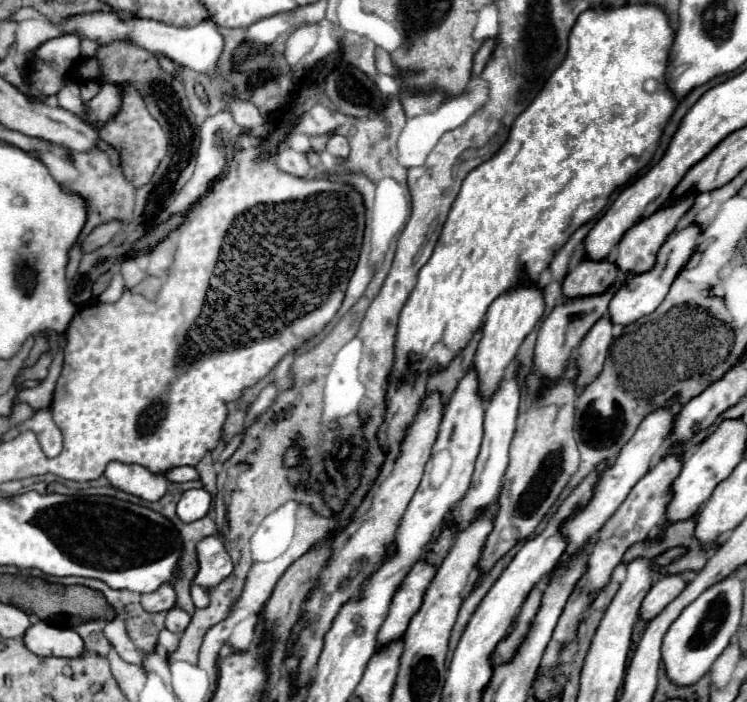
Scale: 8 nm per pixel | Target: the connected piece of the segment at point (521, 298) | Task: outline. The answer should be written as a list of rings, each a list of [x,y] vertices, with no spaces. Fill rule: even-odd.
[[[519,286],[507,294],[501,294],[489,306],[485,324],[483,324],[483,338],[479,340],[479,348],[473,358],[475,372],[479,374],[479,390],[483,390],[483,400],[489,400],[491,394],[495,394],[495,390],[499,388],[499,382],[505,378],[505,372],[513,362],[521,342],[543,316],[543,308],[545,308],[545,302],[539,286],[531,286],[531,288]]]

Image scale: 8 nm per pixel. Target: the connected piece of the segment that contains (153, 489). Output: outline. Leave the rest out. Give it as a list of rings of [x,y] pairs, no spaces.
[[[109,462],[105,470],[105,478],[111,486],[139,496],[147,502],[159,500],[169,486],[169,480],[163,474],[151,474],[145,466],[139,464],[123,464],[123,462]]]

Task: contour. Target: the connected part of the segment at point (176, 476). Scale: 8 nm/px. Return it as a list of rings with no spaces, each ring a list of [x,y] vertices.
[[[179,466],[179,468],[173,468],[165,474],[171,482],[189,482],[189,480],[199,480],[199,474],[193,466]]]

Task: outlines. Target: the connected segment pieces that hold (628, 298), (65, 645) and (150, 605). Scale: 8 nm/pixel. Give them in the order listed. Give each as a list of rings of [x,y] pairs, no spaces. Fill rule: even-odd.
[[[689,224],[687,228],[683,228],[683,230],[675,232],[673,236],[669,236],[667,242],[661,246],[661,250],[659,250],[659,254],[657,254],[655,266],[653,266],[649,272],[635,276],[633,280],[631,280],[631,276],[629,276],[627,284],[623,284],[623,286],[613,294],[613,298],[611,298],[611,302],[609,302],[609,310],[607,310],[609,320],[611,320],[613,324],[627,326],[627,324],[631,324],[631,322],[635,322],[635,320],[639,320],[639,318],[651,314],[651,312],[663,302],[663,298],[667,296],[667,292],[669,292],[673,280],[677,278],[679,270],[681,270],[683,264],[689,260],[689,256],[691,256],[691,252],[693,252],[693,246],[695,246],[695,242],[697,242],[699,236],[701,236],[701,232],[699,232],[699,228],[697,228],[695,224]]]
[[[37,622],[23,634],[23,644],[37,656],[75,658],[83,652],[81,636],[71,628],[55,628],[47,622]]]
[[[163,584],[159,586],[159,590],[141,596],[141,606],[147,612],[167,612],[175,606],[175,602],[177,602],[177,596],[171,584]]]

